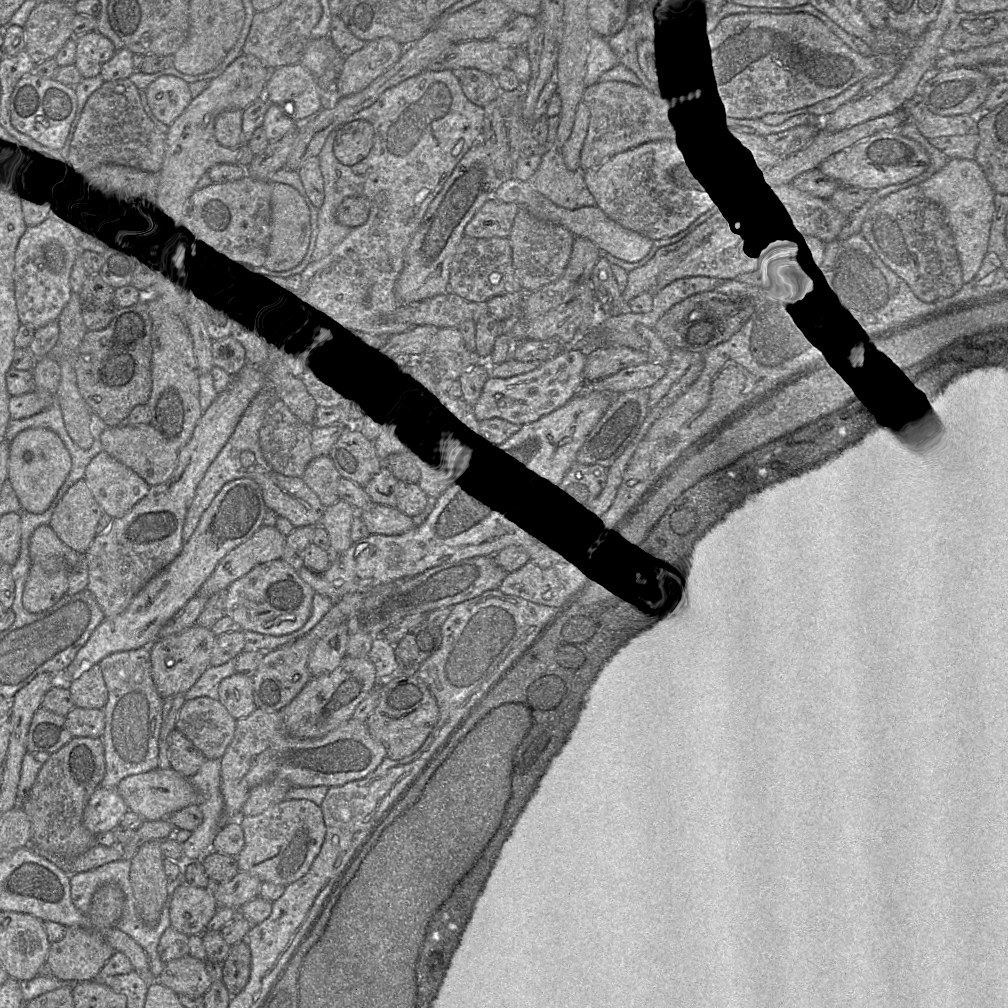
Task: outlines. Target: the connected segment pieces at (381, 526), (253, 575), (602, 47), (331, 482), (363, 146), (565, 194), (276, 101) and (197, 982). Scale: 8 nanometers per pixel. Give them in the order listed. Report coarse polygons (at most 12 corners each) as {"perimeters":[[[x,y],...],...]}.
{"perimeters":[[[396,507],[361,512],[370,534],[399,535],[416,527]],[[282,558],[227,588],[243,631],[299,630],[315,590]],[[594,35],[584,78],[588,87],[618,64],[608,40]],[[330,453],[313,457],[302,476],[326,508],[340,499],[341,474]],[[354,121],[337,133],[333,154],[353,166],[370,152],[372,125]],[[548,146],[528,182],[559,207],[595,206],[583,171]],[[299,63],[272,70],[261,91],[295,125],[322,108]],[[190,954],[165,963],[158,981],[203,996],[213,983],[206,961]]]}

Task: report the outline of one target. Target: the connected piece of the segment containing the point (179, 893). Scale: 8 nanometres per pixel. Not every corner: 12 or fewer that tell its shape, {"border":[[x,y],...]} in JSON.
{"border":[[183,882],[170,901],[171,926],[203,935],[218,906],[212,886]]}

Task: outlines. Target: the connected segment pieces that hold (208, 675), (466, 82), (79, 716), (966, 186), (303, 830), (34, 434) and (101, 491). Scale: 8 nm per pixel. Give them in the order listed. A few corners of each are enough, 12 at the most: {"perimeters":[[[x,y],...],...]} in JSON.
{"perimeters":[[[236,660],[209,666],[184,694],[219,700],[220,682],[236,673]],[[471,68],[454,72],[463,94],[484,108],[499,96],[494,77]],[[74,707],[65,716],[73,738],[102,738],[102,709]],[[976,160],[919,186],[944,212],[963,283],[987,252],[995,192]],[[321,807],[240,816],[239,871],[287,886],[322,847]],[[29,428],[10,442],[22,510],[45,512],[71,469],[61,438]],[[105,451],[85,469],[97,504],[113,519],[150,488]]]}

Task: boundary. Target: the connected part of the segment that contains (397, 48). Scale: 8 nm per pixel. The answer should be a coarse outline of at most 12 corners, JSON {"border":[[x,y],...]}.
{"border":[[366,41],[344,57],[340,97],[358,93],[399,61],[404,45]]}

